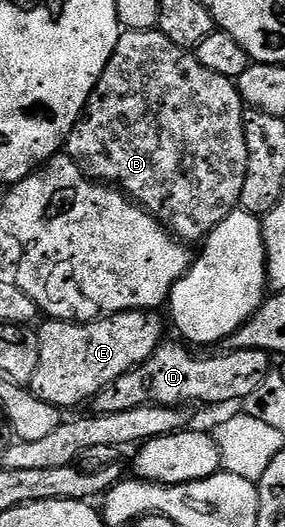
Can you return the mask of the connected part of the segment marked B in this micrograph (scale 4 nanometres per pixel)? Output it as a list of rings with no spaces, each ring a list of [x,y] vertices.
[[[127,30],[119,36],[114,55],[108,60],[96,88],[90,93],[81,118],[72,128],[70,135],[66,137],[64,150],[87,178],[121,190],[123,194],[137,202],[143,210],[148,211],[157,222],[162,223],[175,238],[186,244],[191,244],[190,242],[198,244],[214,231],[216,224],[220,224],[220,220],[224,220],[224,216],[239,209],[240,192],[244,192],[244,176],[248,172],[248,144],[244,140],[243,113],[244,103],[235,79],[219,76],[217,72],[204,68],[204,64],[200,64],[200,60],[194,57],[191,51],[181,50],[159,30],[149,30],[148,32]]]

